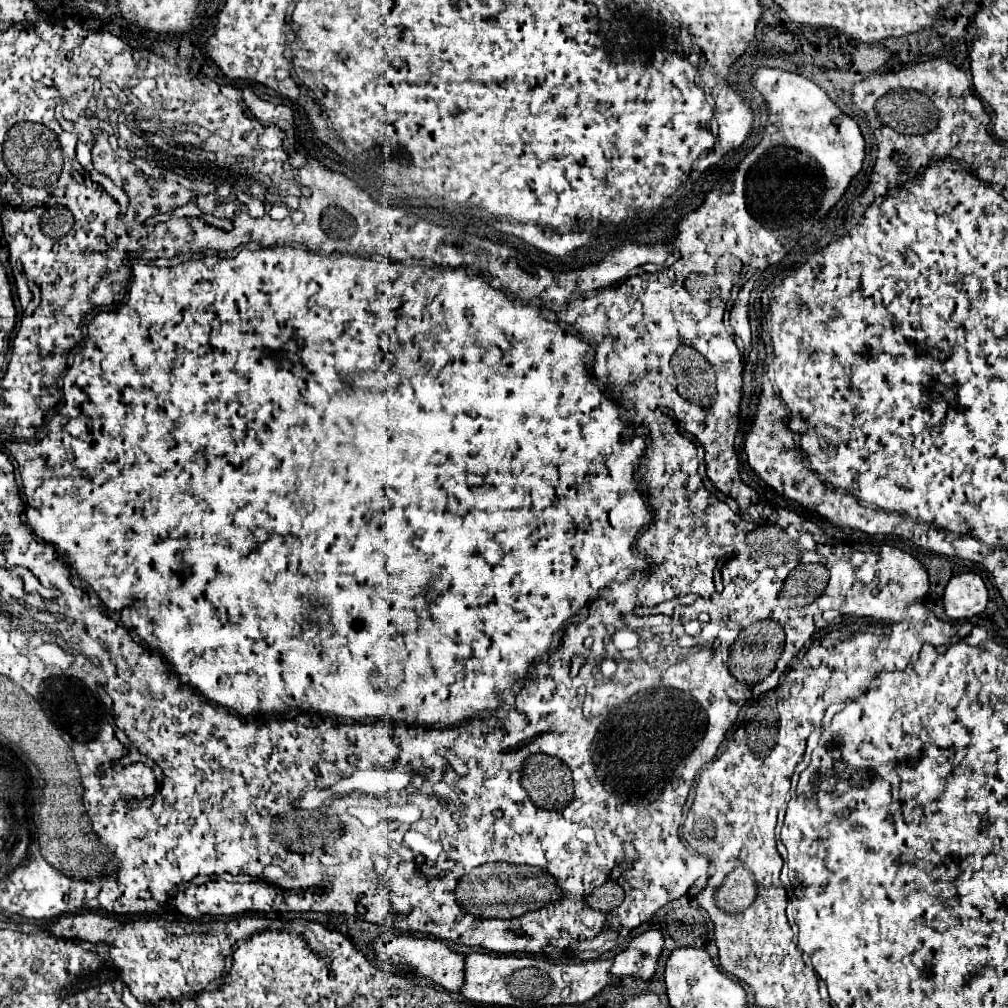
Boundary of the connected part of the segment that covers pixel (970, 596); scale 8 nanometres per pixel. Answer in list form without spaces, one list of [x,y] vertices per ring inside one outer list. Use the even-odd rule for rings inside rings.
[[[964,572],[950,578],[944,590],[944,612],[952,620],[964,620],[980,614],[988,604],[988,590],[978,574]]]

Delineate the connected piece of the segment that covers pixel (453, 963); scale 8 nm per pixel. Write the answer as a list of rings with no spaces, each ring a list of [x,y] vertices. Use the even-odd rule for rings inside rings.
[[[382,932],[372,940],[372,948],[377,954],[377,958],[388,962],[391,960],[392,964],[409,966],[411,970],[422,978],[430,978],[432,982],[436,982],[438,986],[442,986],[448,992],[458,992],[462,982],[464,982],[464,956],[456,954],[452,950],[448,950],[448,946],[442,940],[432,940],[432,938],[414,938],[414,936],[394,936],[390,932]]]

